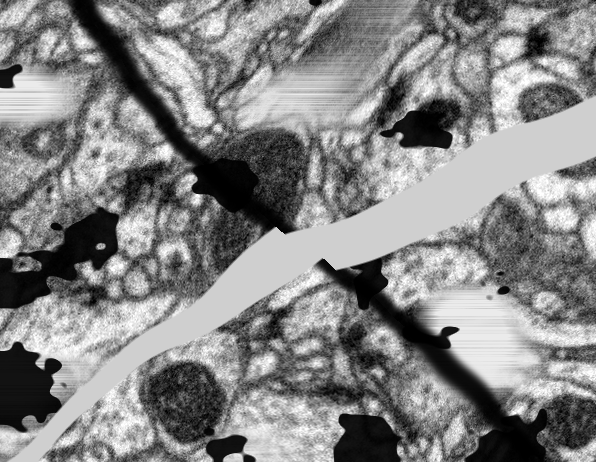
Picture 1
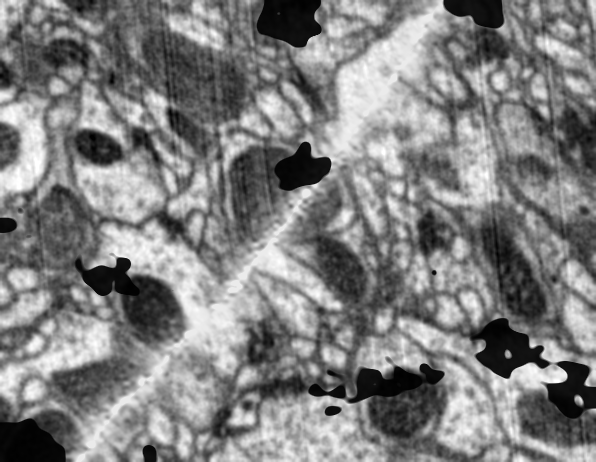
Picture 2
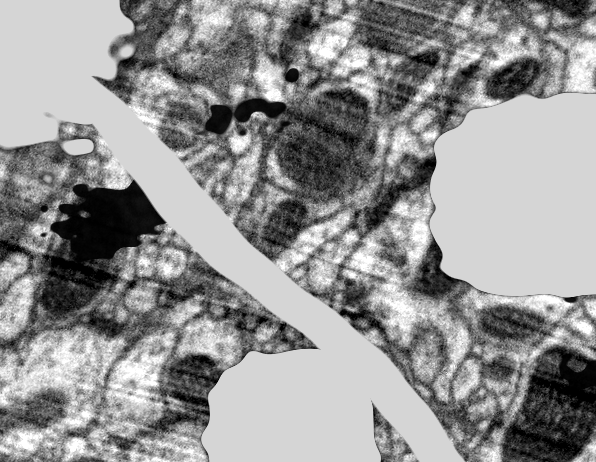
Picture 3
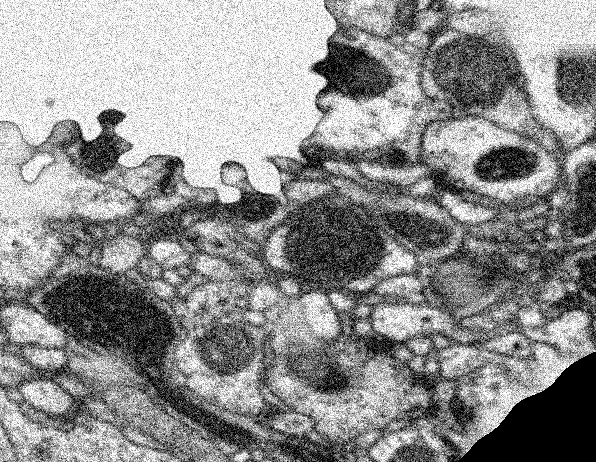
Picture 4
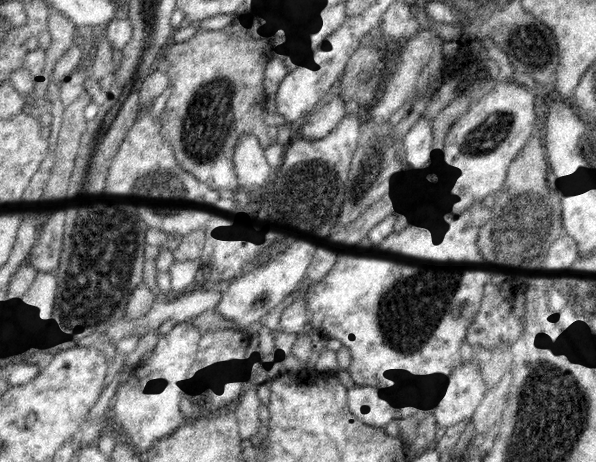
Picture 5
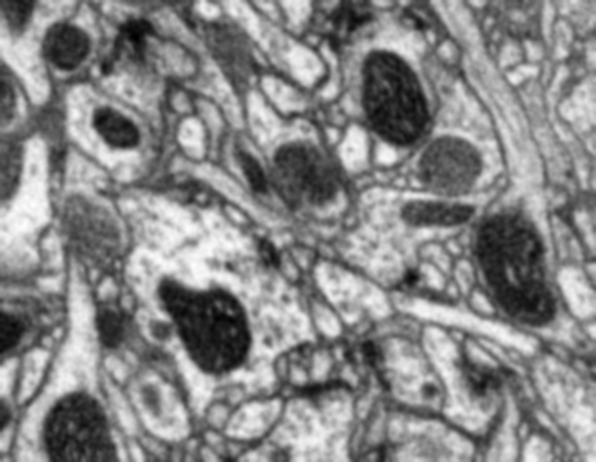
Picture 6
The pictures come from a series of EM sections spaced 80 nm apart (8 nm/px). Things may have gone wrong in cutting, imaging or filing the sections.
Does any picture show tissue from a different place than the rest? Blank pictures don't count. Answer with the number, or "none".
none

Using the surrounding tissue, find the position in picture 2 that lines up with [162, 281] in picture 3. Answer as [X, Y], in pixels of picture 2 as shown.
[430, 296]

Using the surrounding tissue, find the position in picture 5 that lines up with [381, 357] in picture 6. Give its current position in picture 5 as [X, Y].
[242, 350]

